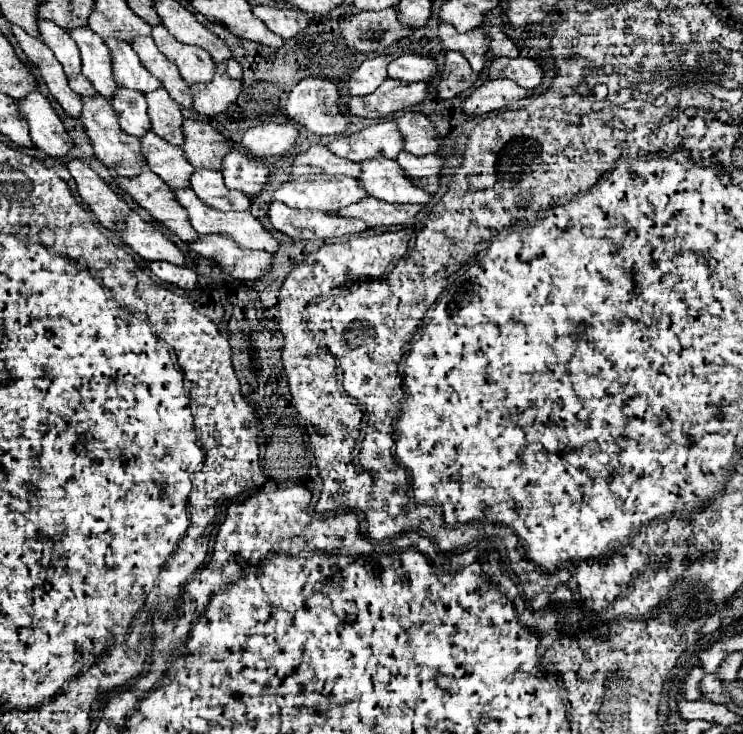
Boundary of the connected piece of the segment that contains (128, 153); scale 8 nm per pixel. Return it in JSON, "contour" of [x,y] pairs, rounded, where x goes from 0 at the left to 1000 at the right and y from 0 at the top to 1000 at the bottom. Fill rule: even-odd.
{"contour":[[[140,131],[113,134],[113,150],[110,150],[108,166],[113,169],[118,185],[121,185],[124,196],[127,196],[129,215],[137,218],[140,226],[156,229],[156,234],[162,240],[170,240],[170,243],[183,243],[197,229],[194,210],[188,210],[188,191],[180,188],[180,185],[172,185],[172,183],[167,183],[162,177],[159,163],[156,163],[156,155],[153,155],[151,144],[143,139]]]}

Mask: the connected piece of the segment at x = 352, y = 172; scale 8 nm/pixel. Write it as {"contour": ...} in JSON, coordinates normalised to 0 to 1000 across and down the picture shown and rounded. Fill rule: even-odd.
{"contour":[[[420,199],[415,207],[398,213],[393,221],[393,237],[409,240],[409,237],[463,237],[482,243],[485,240],[485,223],[471,221],[466,215],[458,215],[441,204],[441,199]]]}

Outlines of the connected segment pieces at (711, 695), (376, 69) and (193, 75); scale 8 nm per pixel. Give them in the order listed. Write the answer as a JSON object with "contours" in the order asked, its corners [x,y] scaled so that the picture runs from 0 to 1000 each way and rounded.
{"contours":[[[[950,918],[945,924],[945,932],[942,932],[942,940],[945,940],[945,948],[956,956],[977,956],[977,940],[972,937],[972,932],[961,924],[961,918]]],[[[506,76],[506,79],[487,84],[487,90],[474,101],[468,112],[471,128],[474,131],[501,128],[522,106],[520,93],[525,84],[528,84],[528,76]]],[[[218,33],[205,41],[205,52],[213,68],[240,90],[242,104],[250,109],[253,117],[283,112],[288,106],[291,84],[269,63],[253,63],[240,57]]]]}

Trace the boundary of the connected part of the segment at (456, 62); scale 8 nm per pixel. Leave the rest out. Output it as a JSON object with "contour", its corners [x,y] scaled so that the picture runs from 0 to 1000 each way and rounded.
{"contour":[[[600,71],[600,84],[590,114],[590,131],[595,136],[611,134],[619,125],[635,120],[641,109],[643,109],[643,101],[633,93],[630,82],[624,82],[619,71]]]}

